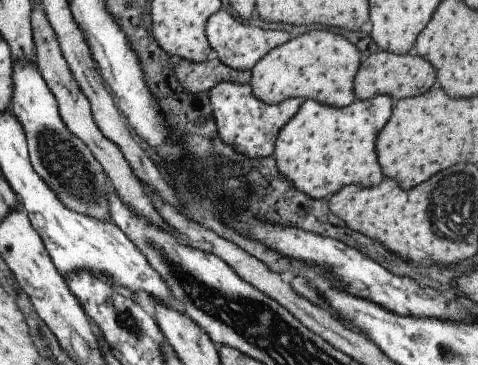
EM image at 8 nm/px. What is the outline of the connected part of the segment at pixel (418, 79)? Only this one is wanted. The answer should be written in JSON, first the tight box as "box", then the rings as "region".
{"box":[353,50,435,100],"region":[[[378,50],[360,63],[353,79],[353,94],[357,100],[365,100],[375,95],[395,96],[395,98],[405,98],[405,96],[417,96],[419,92],[427,92],[435,82],[433,78],[433,68],[425,62],[425,59],[418,57],[411,52],[406,55],[396,55],[387,51]]]}

